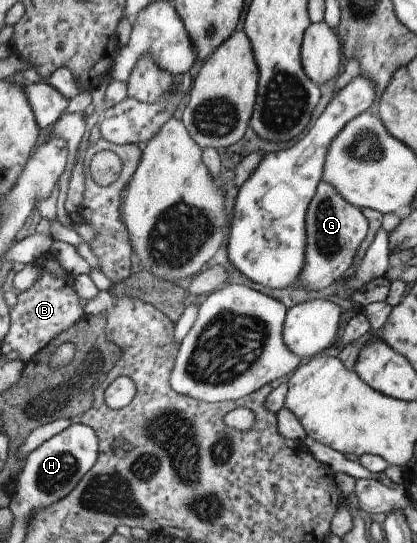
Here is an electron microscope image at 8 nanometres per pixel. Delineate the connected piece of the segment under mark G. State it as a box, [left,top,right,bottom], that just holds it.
[294,181,368,290]

